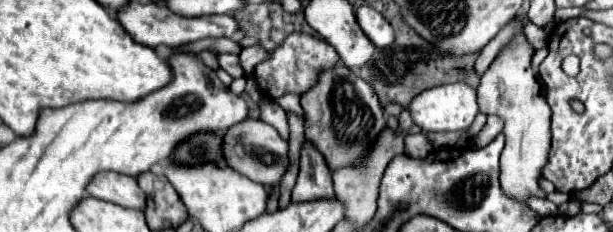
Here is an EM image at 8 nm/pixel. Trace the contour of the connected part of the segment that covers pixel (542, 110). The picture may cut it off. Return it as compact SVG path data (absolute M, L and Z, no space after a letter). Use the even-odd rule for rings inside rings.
M516 34L514 40L500 50L498 58L490 64L490 68L482 74L480 86L478 86L478 104L480 110L484 114L498 114L504 118L504 136L506 136L506 146L502 150L500 156L500 186L502 192L508 198L514 198L520 204L526 204L528 198L532 196L542 196L542 188L540 188L540 178L542 178L542 170L546 166L546 158L550 152L550 106L544 98L544 90L542 84L536 76L536 72L530 66L530 58L532 58L534 50L532 46L526 42L524 34Z

